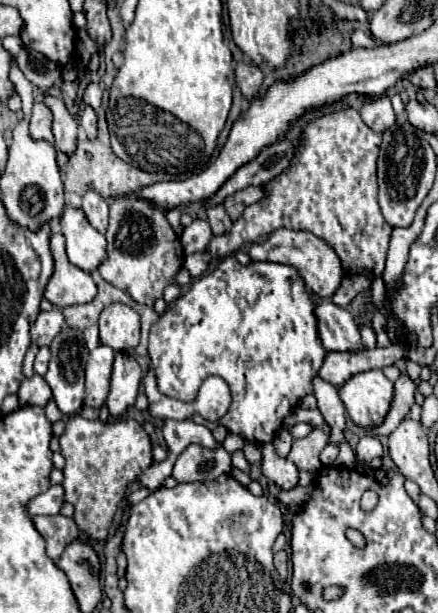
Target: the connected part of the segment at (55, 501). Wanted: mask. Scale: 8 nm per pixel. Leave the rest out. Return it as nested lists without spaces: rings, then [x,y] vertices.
[[[51,485],[45,493],[33,497],[27,505],[25,511],[29,515],[57,515],[63,503],[63,489],[61,485]]]

